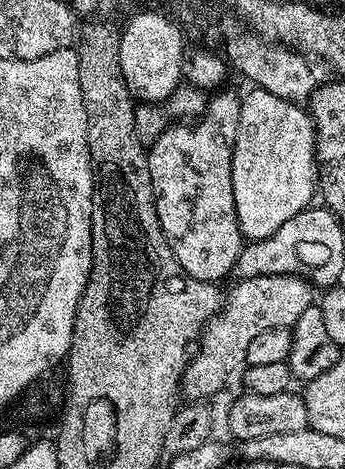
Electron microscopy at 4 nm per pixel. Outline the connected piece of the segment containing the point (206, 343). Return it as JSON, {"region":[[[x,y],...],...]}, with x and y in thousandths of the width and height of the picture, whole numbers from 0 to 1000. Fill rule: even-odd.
{"region":[[[751,586],[701,591],[658,616],[658,631],[623,674],[583,704],[577,733],[525,797],[522,836],[539,849],[583,859],[617,846],[652,821],[652,810],[713,776],[710,751],[739,714],[762,699],[843,697],[890,655],[910,648],[910,610],[881,591],[855,586]]]}

